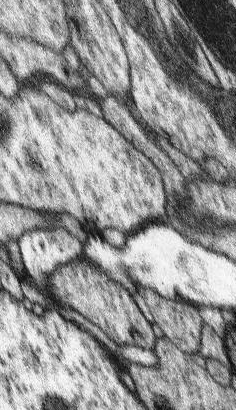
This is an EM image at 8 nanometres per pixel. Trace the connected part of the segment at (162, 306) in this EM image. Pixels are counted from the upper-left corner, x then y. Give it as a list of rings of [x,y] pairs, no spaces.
[[[139,284],[139,294],[150,308],[161,334],[185,354],[197,354],[204,321],[196,306],[167,300],[143,284]]]

